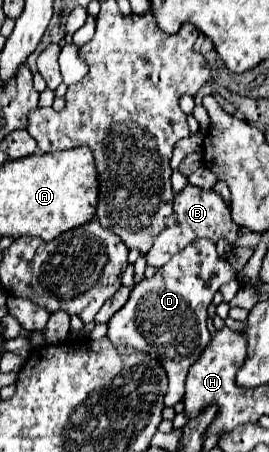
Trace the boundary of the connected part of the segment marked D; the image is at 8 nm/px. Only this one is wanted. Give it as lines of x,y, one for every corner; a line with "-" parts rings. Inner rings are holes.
192,241
166,265
162,265
154,277
142,279
132,289
126,305
108,321
108,339
114,345
134,347
160,361
168,375
168,393
164,397
168,407
182,401
188,369
196,363
212,339
206,327
206,309
218,287
232,279
236,279
232,263
216,253
216,245
212,241

